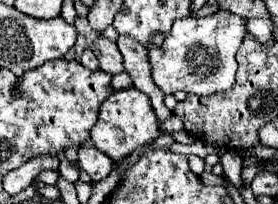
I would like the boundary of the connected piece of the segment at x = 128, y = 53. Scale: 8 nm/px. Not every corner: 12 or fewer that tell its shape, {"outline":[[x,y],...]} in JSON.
{"outline":[[132,36],[116,44],[134,86],[150,96],[158,120],[170,118],[152,82],[146,48]]}

